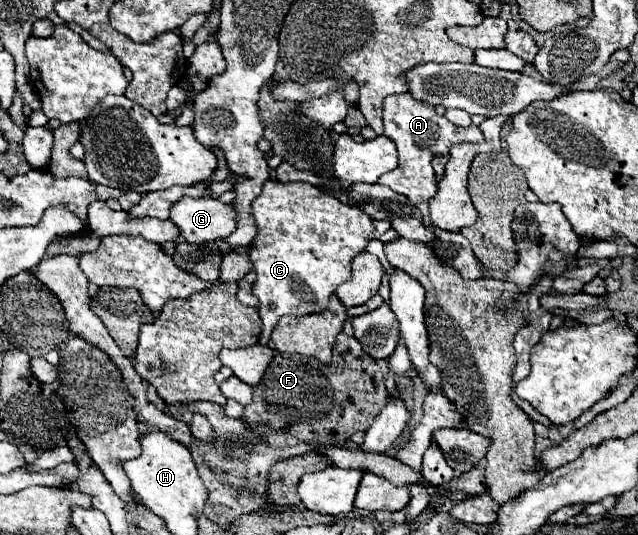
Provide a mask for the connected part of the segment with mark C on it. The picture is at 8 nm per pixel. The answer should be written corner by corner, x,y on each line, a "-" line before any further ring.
266,181
262,193
252,203
252,215
258,225
258,235
250,243
250,261
258,275
252,295
258,299
258,311
262,321
259,343
268,345
270,331
282,315
310,315
328,309
328,299
336,287
348,281
352,259
368,245
368,237
374,233
372,219
358,205
344,205
336,197
312,187
304,181
280,183

